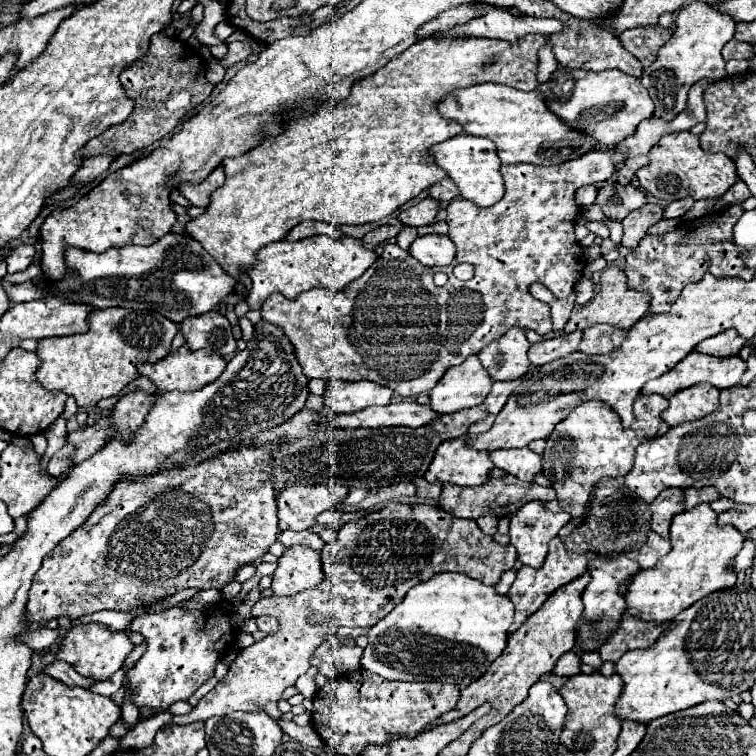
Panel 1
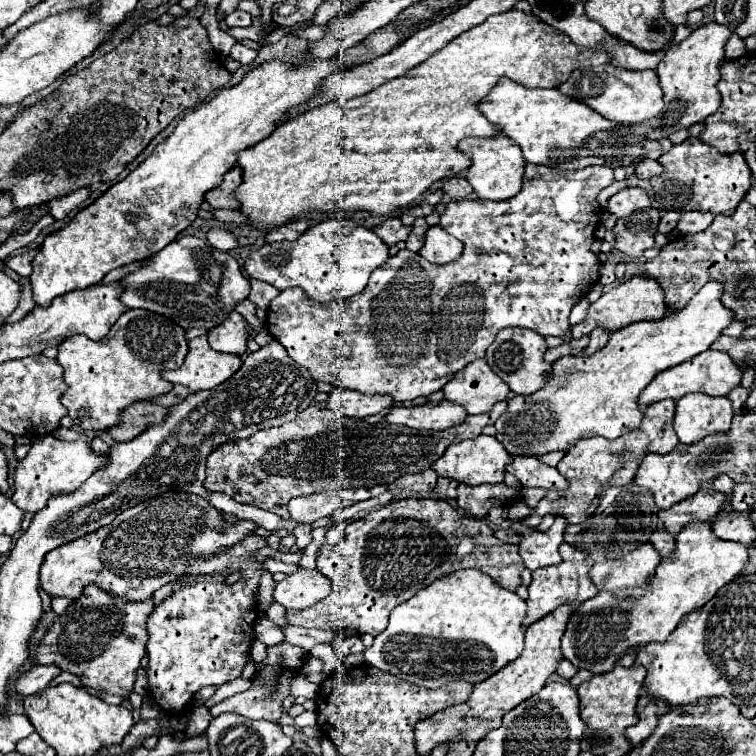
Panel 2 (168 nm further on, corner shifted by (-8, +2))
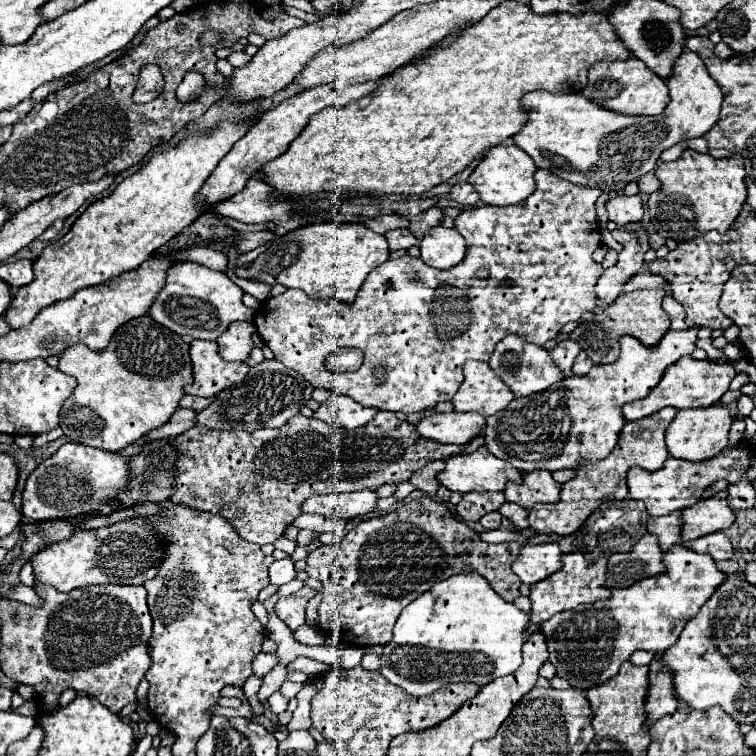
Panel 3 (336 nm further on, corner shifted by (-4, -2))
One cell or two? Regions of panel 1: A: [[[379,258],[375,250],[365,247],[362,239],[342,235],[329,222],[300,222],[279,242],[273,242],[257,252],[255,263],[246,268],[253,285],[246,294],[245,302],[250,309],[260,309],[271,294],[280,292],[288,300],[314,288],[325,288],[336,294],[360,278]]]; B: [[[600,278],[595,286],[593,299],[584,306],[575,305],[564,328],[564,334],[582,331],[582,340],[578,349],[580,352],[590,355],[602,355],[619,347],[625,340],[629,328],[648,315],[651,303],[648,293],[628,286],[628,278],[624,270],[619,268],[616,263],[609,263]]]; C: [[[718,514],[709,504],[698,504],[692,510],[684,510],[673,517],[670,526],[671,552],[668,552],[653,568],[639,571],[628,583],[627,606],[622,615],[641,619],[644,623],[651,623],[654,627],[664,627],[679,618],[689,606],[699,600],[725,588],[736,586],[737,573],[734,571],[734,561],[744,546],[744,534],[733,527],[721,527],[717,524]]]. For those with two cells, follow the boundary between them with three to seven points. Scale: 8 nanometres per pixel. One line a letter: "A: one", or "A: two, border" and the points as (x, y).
A: two, border (341, 235), (331, 237), (324, 233), (319, 233), (294, 241), (284, 240)
B: two, border (582, 331), (597, 322), (608, 323), (626, 331)
C: one

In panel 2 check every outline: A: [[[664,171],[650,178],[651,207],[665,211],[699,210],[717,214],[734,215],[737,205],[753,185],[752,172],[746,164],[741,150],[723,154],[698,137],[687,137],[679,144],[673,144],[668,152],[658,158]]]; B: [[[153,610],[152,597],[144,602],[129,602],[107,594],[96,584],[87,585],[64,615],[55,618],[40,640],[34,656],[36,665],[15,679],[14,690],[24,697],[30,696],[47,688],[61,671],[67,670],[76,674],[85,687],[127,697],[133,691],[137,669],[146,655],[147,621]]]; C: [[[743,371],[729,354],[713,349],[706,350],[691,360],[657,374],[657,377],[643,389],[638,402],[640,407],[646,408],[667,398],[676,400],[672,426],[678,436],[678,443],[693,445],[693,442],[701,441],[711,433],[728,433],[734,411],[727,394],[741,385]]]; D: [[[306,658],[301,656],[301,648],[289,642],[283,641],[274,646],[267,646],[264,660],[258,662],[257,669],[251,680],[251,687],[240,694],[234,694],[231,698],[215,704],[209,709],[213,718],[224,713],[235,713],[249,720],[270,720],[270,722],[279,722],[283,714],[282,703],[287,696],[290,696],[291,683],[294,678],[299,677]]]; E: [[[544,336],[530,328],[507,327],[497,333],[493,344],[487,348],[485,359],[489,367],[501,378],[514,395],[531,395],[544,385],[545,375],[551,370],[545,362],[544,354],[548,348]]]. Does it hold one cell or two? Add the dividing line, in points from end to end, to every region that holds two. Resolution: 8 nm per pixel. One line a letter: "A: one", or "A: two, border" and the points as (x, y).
A: one
B: two, border (36, 665), (39, 663), (53, 664), (60, 671)
C: two, border (726, 396), (710, 396), (702, 392), (690, 392), (676, 401)
D: one
E: one

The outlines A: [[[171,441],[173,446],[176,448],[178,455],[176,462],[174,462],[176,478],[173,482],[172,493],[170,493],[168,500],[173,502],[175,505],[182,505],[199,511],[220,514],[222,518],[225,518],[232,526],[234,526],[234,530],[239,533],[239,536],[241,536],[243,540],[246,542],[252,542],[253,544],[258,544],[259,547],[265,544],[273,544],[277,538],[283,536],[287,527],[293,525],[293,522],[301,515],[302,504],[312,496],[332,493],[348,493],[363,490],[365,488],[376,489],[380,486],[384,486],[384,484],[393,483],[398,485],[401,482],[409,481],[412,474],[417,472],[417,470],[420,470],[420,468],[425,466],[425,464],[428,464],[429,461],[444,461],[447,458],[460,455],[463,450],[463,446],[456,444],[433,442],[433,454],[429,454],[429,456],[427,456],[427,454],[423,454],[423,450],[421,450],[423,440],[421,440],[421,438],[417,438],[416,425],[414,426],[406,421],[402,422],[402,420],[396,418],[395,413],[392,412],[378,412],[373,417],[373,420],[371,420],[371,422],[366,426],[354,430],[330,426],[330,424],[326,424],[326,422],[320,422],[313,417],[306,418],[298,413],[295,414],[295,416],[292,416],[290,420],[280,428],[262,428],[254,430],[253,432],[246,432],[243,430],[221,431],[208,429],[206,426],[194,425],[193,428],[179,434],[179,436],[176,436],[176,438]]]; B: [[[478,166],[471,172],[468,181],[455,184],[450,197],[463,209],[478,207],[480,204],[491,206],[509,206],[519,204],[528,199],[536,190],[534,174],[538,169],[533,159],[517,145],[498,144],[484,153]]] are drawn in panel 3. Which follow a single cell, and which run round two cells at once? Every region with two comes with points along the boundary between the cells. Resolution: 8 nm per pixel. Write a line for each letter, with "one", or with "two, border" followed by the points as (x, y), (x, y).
A: one
B: two, border (468, 181), (479, 194), (482, 203)

